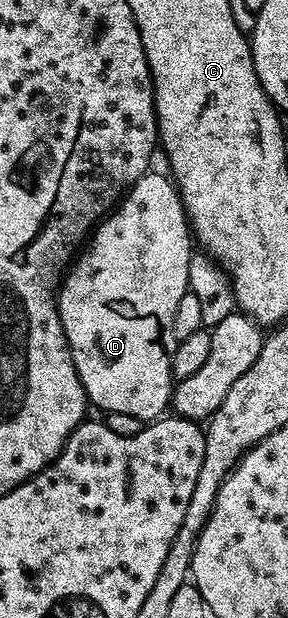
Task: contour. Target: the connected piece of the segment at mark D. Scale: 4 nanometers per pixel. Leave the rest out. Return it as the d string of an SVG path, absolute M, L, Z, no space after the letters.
M150 170L140 176L112 213L93 229L57 293L57 312L88 403L102 408L102 413L131 414L143 422L158 419L171 404L175 381L169 370L171 352L165 349L165 336L167 340L179 298L189 291L189 261L195 255L195 240L181 195L162 172Z

